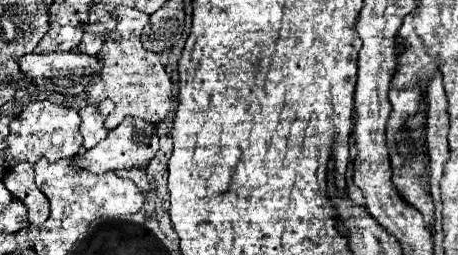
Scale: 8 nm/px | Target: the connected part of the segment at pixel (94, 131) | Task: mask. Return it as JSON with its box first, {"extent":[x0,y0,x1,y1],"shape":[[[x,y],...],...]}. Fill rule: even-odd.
{"extent":[79,99,115,150],"shape":[[[110,99],[103,102],[88,105],[79,110],[81,118],[81,134],[83,134],[83,146],[89,150],[95,144],[99,144],[107,136],[107,128],[103,126],[105,118],[114,111],[115,104]]]}

